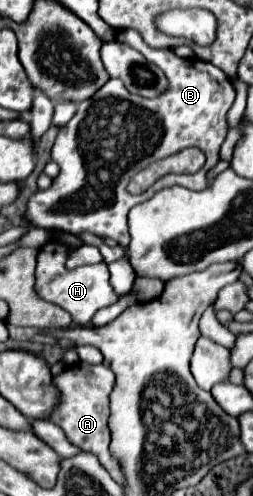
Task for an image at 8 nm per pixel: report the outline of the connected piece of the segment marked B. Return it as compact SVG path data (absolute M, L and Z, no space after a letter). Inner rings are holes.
M122 30L116 38L158 66L168 76L170 88L166 94L150 100L130 94L118 82L106 82L94 98L80 102L74 118L60 130L52 148L52 160L58 162L60 176L54 178L54 184L48 190L38 190L28 200L26 218L30 224L44 230L62 230L70 234L88 230L100 238L110 236L126 248L130 244L126 216L132 206L172 184L190 190L204 190L208 186L206 172L218 162L220 146L228 134L226 112L230 110L236 92L230 78L208 62L180 58L172 50L154 50L146 46L136 30ZM212 74L218 74L218 80L214 80ZM190 146L196 146L206 154L204 168L196 174L180 174L178 178L172 174L162 176L146 192L138 196L128 194L126 186L134 174L148 164Z

